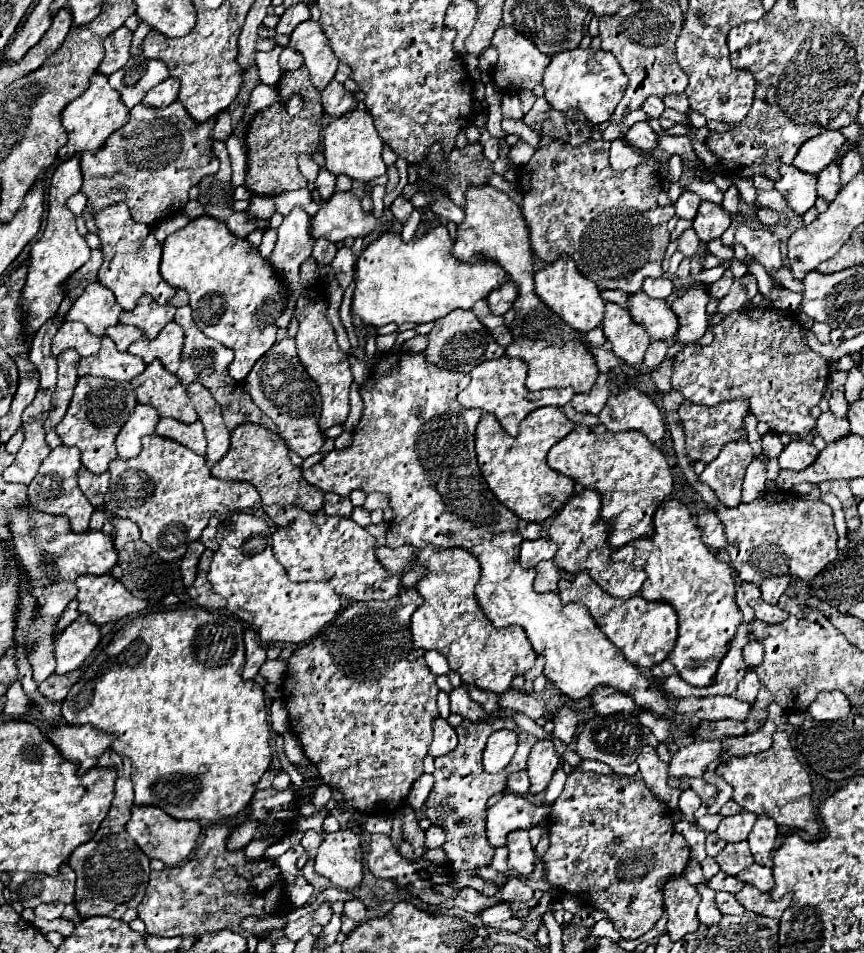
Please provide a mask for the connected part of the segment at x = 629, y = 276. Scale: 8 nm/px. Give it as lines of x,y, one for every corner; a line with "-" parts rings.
589,139
577,147
551,141
547,147
537,149
531,161
519,167
519,185
523,193
521,209
531,229
531,245
535,255
543,263
551,263
561,253
567,253
575,261
577,269
599,289
621,289
625,293
635,293
647,277
661,277
661,259
669,245
667,221
675,215
675,209
673,205
661,207
657,203
657,197
663,191
657,165
659,159
643,153
637,167
613,171
609,167
609,143
603,139

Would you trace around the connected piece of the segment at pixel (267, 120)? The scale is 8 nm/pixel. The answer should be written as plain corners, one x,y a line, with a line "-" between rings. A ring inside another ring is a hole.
299,67
295,71
287,71
279,85
277,85
279,97
271,107
265,107
255,113
255,117
247,125
245,145
247,145
247,177
245,187
253,195
279,195
285,191
295,191
307,187
307,179
301,175
297,161
301,155
315,153
321,147
321,129
323,129
323,107
321,107
321,95
309,81
307,67
-
291,95
303,97
303,109
299,115
289,117
285,111
285,97

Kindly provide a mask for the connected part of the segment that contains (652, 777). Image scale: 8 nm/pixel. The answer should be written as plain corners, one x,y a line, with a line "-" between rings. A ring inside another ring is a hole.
643,747
643,751
637,757
639,763
639,773
643,777
643,781
647,783
647,787
651,787
651,793
667,803
667,807
677,809
677,801
681,795
681,789
673,789
667,785
667,763
659,761
655,747

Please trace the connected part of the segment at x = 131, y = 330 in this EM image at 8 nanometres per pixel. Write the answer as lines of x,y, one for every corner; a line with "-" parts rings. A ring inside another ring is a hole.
117,323
117,325
109,327
109,329
105,331
105,335
109,335
109,337
115,341
115,345
117,345
119,351
127,351
131,343
135,343
137,339
143,337
143,333
141,333
137,327
133,327
133,325
123,325
123,323

